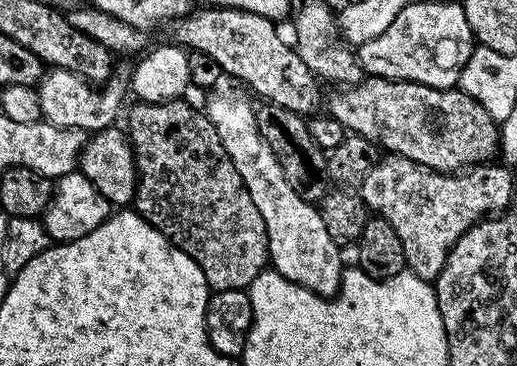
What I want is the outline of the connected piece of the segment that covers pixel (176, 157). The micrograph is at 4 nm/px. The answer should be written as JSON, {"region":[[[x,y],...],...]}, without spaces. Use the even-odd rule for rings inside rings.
{"region":[[[184,100],[146,102],[136,104],[132,110],[130,141],[138,173],[134,209],[202,268],[213,291],[247,290],[270,262],[266,224],[262,212],[258,212],[254,200],[250,200],[238,168],[234,168],[226,148],[222,148],[222,140],[218,140],[218,132],[207,113],[186,103]]]}

